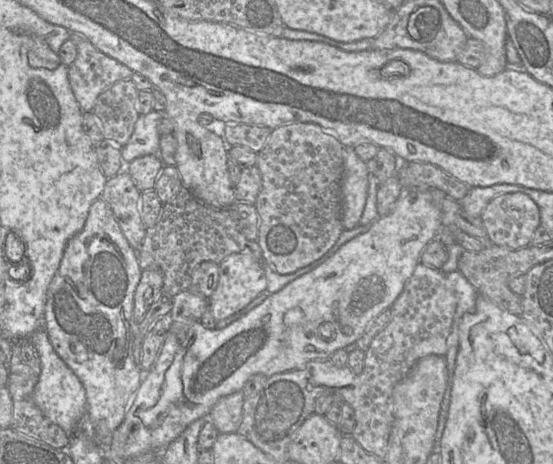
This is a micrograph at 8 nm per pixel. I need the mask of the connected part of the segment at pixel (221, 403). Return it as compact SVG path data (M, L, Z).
M242 391L221 397L211 409L208 419L220 433L236 433L242 422Z

